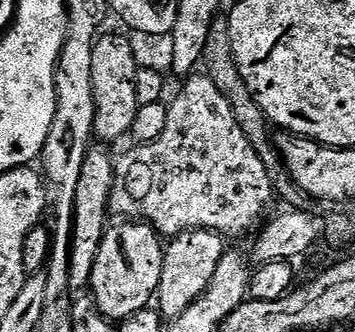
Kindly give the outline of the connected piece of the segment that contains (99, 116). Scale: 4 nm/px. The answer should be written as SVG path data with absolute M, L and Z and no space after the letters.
M101 35L96 38L93 50L91 51L91 91L95 91L93 136L101 143L109 143L105 141L117 141L120 137L128 138L132 134L135 115L138 111L135 95L136 73L139 68L137 53L129 46L127 38L105 36Z

